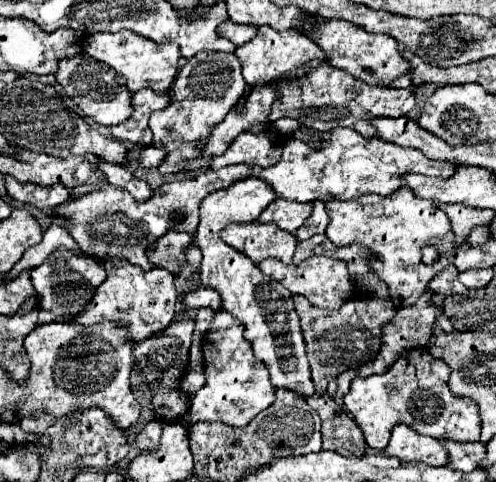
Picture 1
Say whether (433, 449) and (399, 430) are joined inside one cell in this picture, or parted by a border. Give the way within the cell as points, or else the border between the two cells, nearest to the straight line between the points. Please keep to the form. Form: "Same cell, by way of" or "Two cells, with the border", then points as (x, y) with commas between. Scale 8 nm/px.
Same cell, by way of (428, 448)

